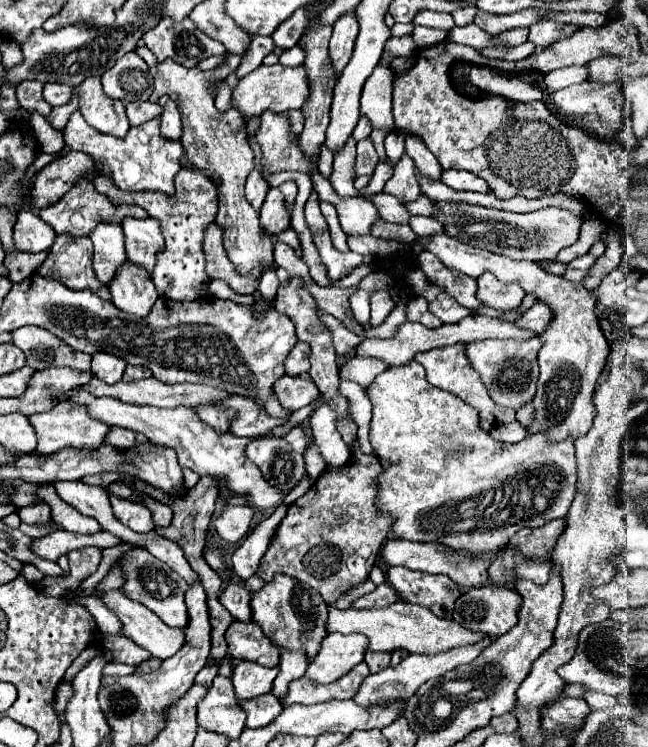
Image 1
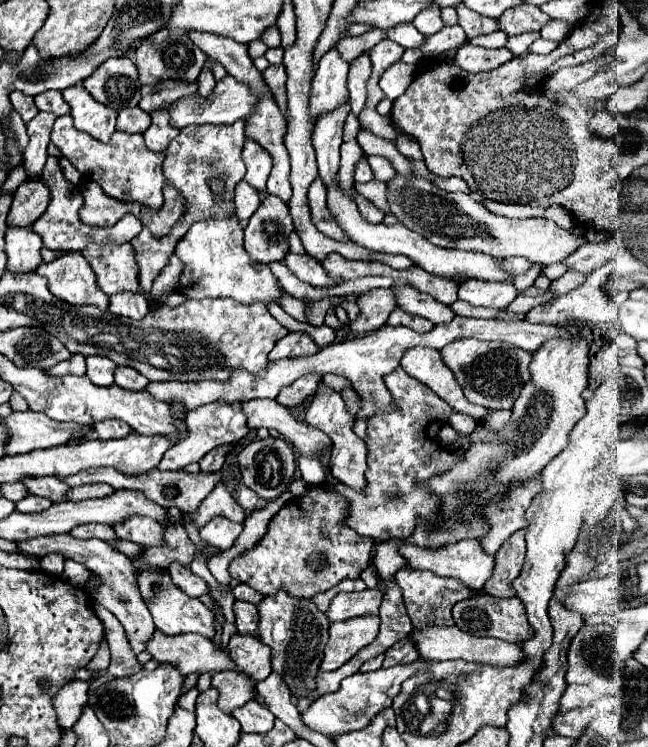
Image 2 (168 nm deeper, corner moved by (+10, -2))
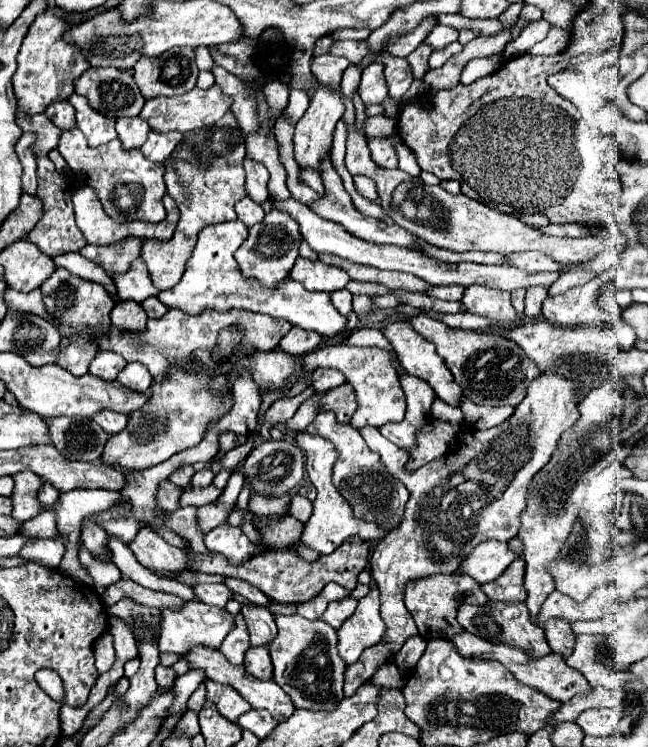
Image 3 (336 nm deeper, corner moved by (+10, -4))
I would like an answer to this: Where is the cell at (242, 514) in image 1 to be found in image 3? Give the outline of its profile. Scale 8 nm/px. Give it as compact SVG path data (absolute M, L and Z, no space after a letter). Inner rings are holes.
M227 523L215 527L205 535L205 545L213 553L221 553L227 557L231 565L241 565L243 561L249 561L257 553L263 553L265 547L253 545L247 535L241 531L241 527L231 527Z

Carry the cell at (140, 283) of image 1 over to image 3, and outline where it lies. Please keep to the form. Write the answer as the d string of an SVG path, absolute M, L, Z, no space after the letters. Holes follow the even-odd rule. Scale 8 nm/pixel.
M121 301L111 311L111 323L121 331L137 331L137 329L145 329L147 315L139 303Z

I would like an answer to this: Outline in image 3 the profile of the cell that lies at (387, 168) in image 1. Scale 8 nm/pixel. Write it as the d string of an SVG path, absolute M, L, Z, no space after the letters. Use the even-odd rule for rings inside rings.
M395 135L393 137L369 139L369 149L371 149L373 161L379 167L385 167L385 169L395 169L397 167L397 153L395 153L395 143L397 141L399 139Z

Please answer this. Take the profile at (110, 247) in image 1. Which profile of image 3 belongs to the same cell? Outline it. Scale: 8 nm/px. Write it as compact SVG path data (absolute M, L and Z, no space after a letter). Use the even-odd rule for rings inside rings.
M135 259L129 267L127 273L123 275L115 275L113 277L115 285L117 285L117 295L125 301L145 301L147 297L157 297L159 289L153 289L153 283L149 281L149 273L145 269L145 261L143 259Z

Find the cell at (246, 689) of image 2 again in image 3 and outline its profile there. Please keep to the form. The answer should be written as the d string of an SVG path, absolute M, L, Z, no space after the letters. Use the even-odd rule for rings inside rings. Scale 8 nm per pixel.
M207 681L205 687L207 687L207 695L205 697L209 701L213 701L217 711L225 719L229 719L233 723L237 721L239 715L243 715L245 711L251 709L251 705L235 689L231 689L227 685L221 685L221 683L215 683L215 681Z

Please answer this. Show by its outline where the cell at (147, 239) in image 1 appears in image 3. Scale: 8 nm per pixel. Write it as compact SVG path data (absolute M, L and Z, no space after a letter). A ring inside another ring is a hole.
M215 129L213 137L207 139L207 131L191 131L185 135L185 141L197 143L199 151L203 153L203 159L209 167L199 167L191 165L179 159L169 157L165 161L165 183L167 183L167 193L177 193L177 207L181 209L181 221L175 229L173 239L161 243L157 239L143 241L141 257L147 263L151 281L157 289L171 289L173 285L179 283L179 279L185 273L185 265L193 253L197 235L203 227L211 223L223 223L223 221L233 221L237 219L235 215L235 203L241 201L245 193L245 171L243 171L243 159L245 159L245 145L229 145L225 141L227 129Z

